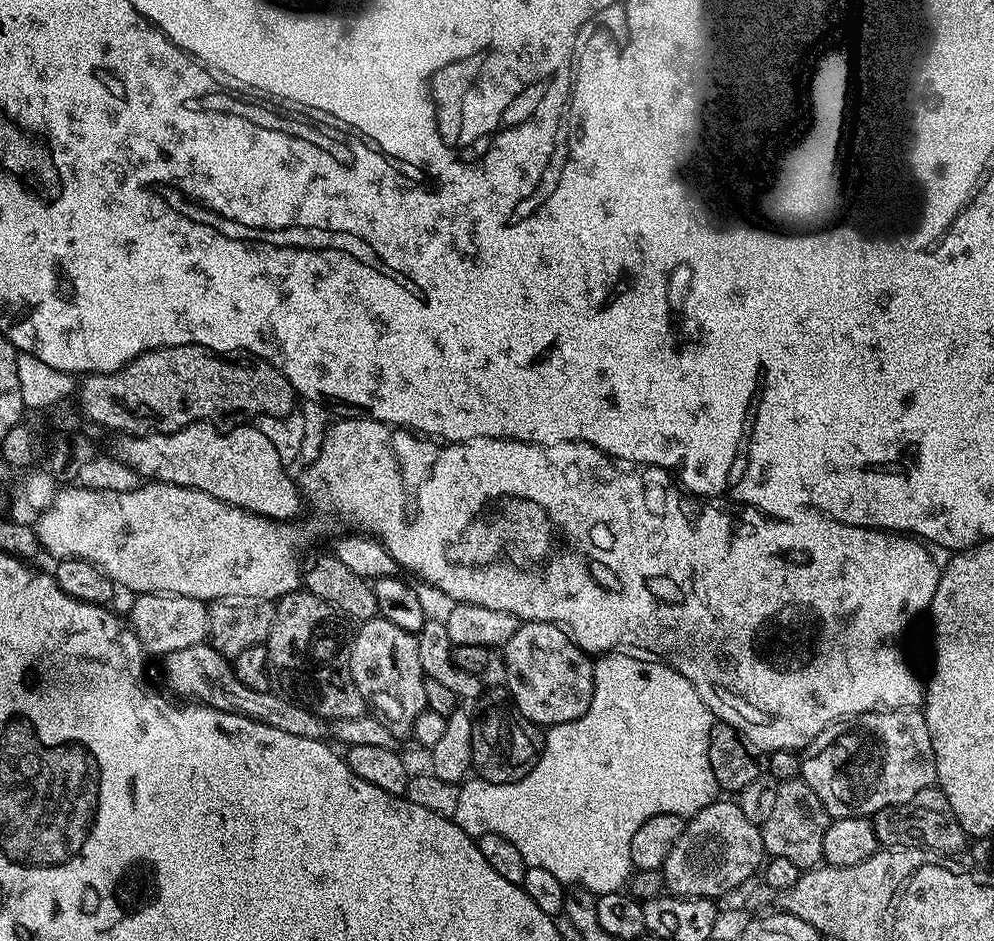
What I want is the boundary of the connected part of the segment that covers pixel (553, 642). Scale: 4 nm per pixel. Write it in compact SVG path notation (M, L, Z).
M545 620L521 623L514 638L510 638L510 642L504 644L502 655L504 655L504 672L508 675L507 691L518 706L518 710L526 718L530 718L530 722L541 726L565 724L582 718L582 714L590 710L590 702L594 694L593 661L589 653L579 648L561 625L551 624Z

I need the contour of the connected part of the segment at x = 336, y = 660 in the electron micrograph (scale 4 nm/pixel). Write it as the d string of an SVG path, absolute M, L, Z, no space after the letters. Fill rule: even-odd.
M307 590L289 592L275 601L275 606L274 622L264 645L268 650L269 677L285 701L330 722L365 715L368 705L345 668L352 632L344 613Z

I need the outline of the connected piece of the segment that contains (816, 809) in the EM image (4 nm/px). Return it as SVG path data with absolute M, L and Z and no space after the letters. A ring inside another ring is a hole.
M782 780L770 818L766 818L762 826L765 853L769 857L786 858L802 870L815 868L824 858L822 842L829 823L828 808L822 806L822 798L818 798L818 794L814 794L804 780Z

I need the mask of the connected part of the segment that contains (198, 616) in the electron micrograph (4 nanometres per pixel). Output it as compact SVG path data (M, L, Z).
M145 592L137 595L132 604L131 631L140 640L145 653L153 652L157 658L171 652L184 650L186 646L203 644L208 639L208 606L205 601L189 596L175 596L172 592Z

